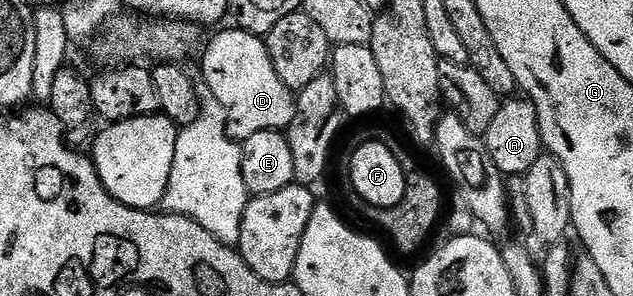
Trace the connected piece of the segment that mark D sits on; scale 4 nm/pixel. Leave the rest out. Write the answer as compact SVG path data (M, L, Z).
M231 26L228 32L217 33L203 52L203 80L207 83L206 91L211 92L213 98L217 98L227 119L227 132L236 142L253 138L253 134L261 134L261 130L285 130L293 122L296 93L287 89L281 78L277 78L277 70L273 70L273 62L269 58L264 37L254 36L238 26Z

